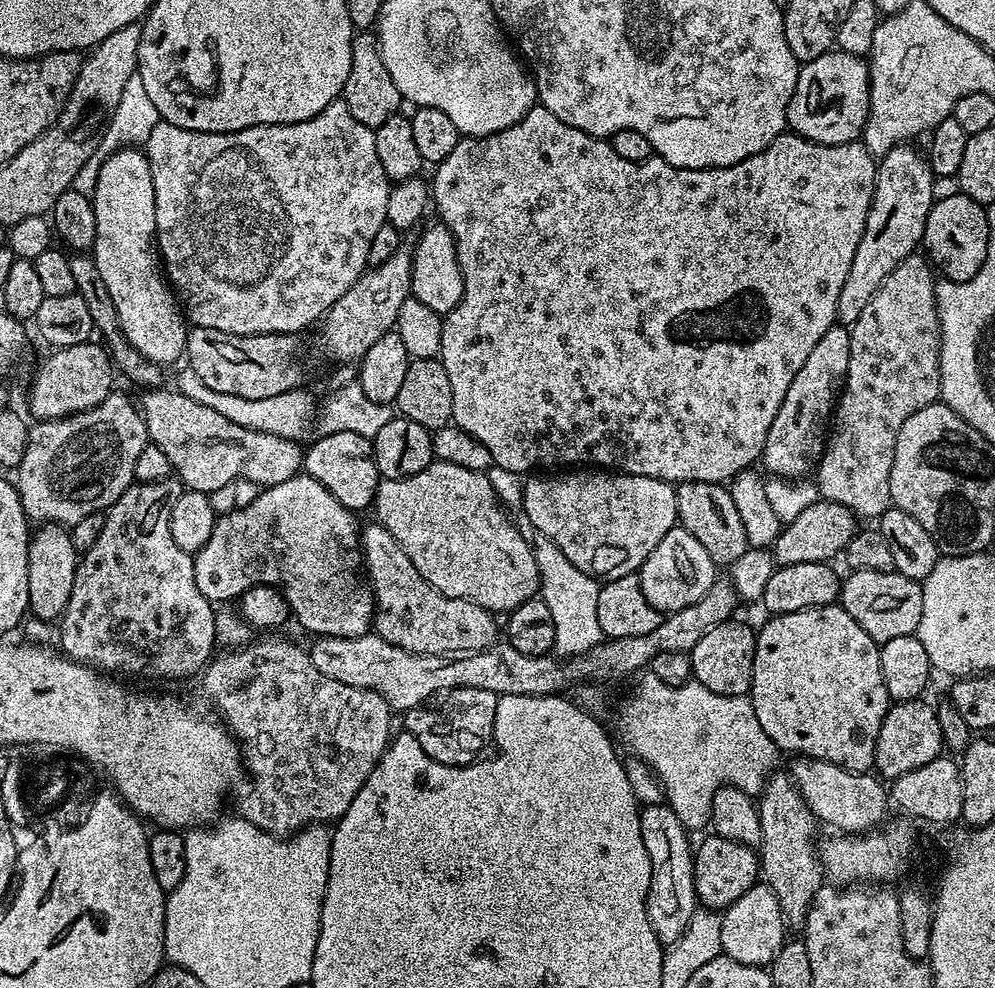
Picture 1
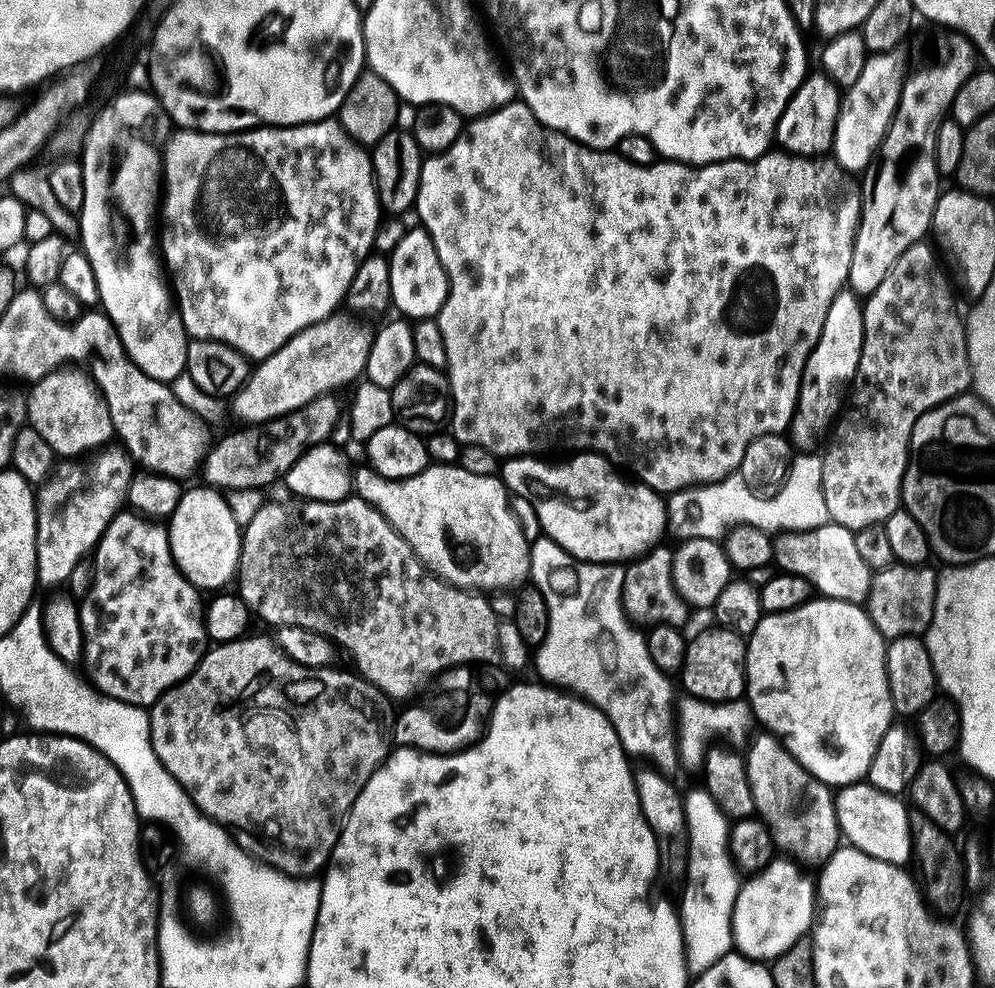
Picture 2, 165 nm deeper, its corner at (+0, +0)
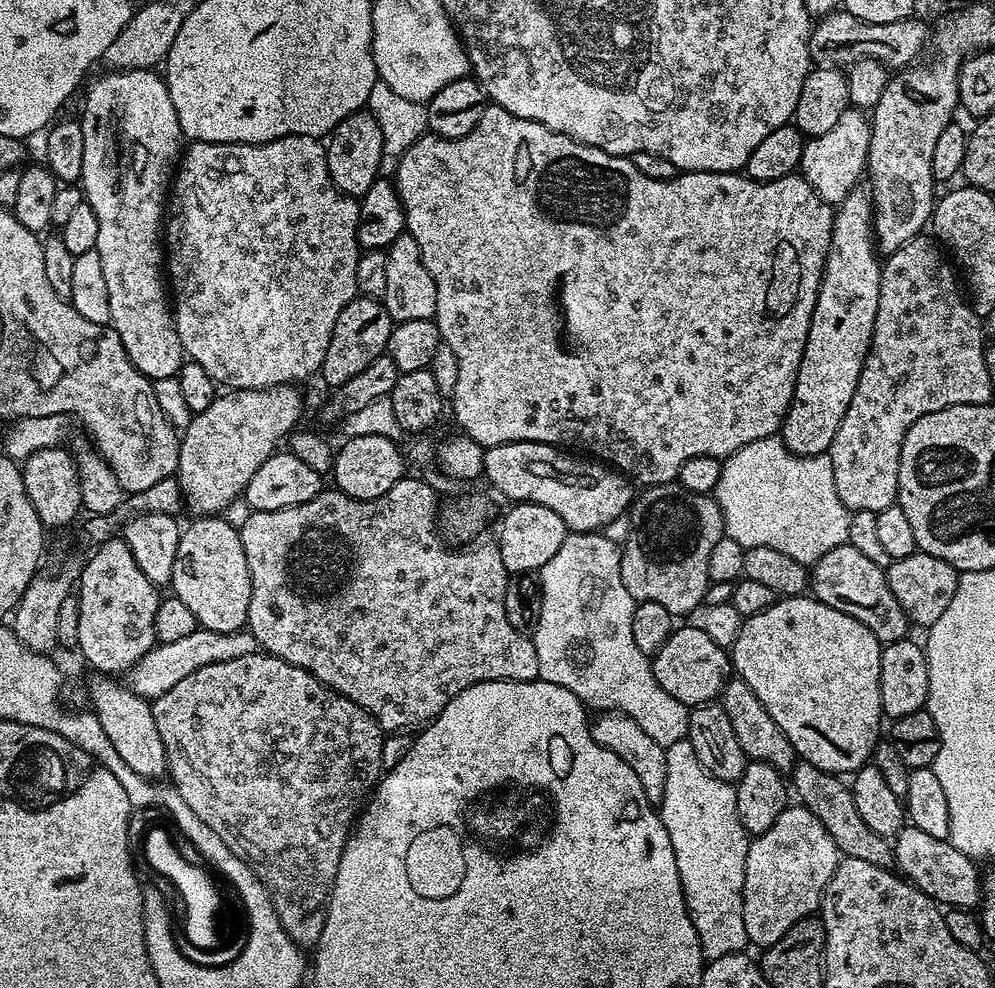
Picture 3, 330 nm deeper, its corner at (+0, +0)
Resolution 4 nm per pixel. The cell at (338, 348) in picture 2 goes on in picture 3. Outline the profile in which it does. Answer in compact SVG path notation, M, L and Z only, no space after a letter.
M279 384L273 388L237 388L217 395L206 410L195 413L192 421L182 429L180 453L176 476L189 509L193 508L200 516L223 513L223 508L239 501L244 494L244 487L254 478L254 470L266 462L277 451L280 439L287 437L297 427L300 415L304 412L304 400L300 397L296 384Z

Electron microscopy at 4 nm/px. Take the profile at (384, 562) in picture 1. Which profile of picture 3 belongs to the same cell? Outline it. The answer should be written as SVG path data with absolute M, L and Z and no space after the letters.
M412 474L405 475L404 479L394 482L394 486L390 486L390 490L386 490L386 494L382 494L373 500L359 500L358 498L350 498L339 490L322 490L314 498L310 498L310 502L302 502L298 506L286 506L286 510L270 510L269 512L253 512L247 513L248 517L244 520L244 525L239 525L240 541L242 542L242 550L246 550L246 566L250 570L250 610L248 611L247 631L251 632L252 637L256 640L257 645L269 656L277 656L286 662L290 662L294 666L306 669L310 674L314 674L314 678L318 678L328 688L333 688L338 694L342 694L346 698L350 698L350 702L354 702L358 706L362 706L369 714L377 720L381 729L388 734L400 734L404 728L419 729L421 726L435 720L436 716L444 707L446 702L450 702L462 690L466 690L470 686L474 686L478 682L490 682L491 680L535 680L540 675L538 670L538 654L532 645L531 636L523 636L518 634L518 630L514 630L514 626L510 626L510 621L506 619L506 586L508 585L509 572L506 566L502 564L502 557L495 543L480 544L481 542L472 542L467 546L452 546L456 548L447 548L444 545L445 537L442 535L441 529L438 527L438 504L436 508L436 492L424 480L415 480Z

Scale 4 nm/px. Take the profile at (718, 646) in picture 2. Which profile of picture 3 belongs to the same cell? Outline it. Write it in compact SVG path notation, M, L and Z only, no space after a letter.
M699 626L677 627L670 638L666 638L666 646L662 646L662 650L651 657L651 662L658 686L662 686L670 698L678 698L678 702L689 706L713 703L723 693L730 679L729 653Z

